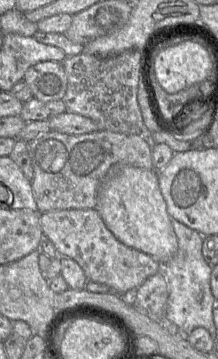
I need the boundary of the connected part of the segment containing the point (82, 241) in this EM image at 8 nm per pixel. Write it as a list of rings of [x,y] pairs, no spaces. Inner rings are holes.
[[[96,209],[54,210],[40,214],[43,235],[53,243],[59,255],[76,261],[88,281],[105,284],[119,295],[130,295],[150,276],[161,271],[161,264],[152,256],[118,241],[106,227]]]

